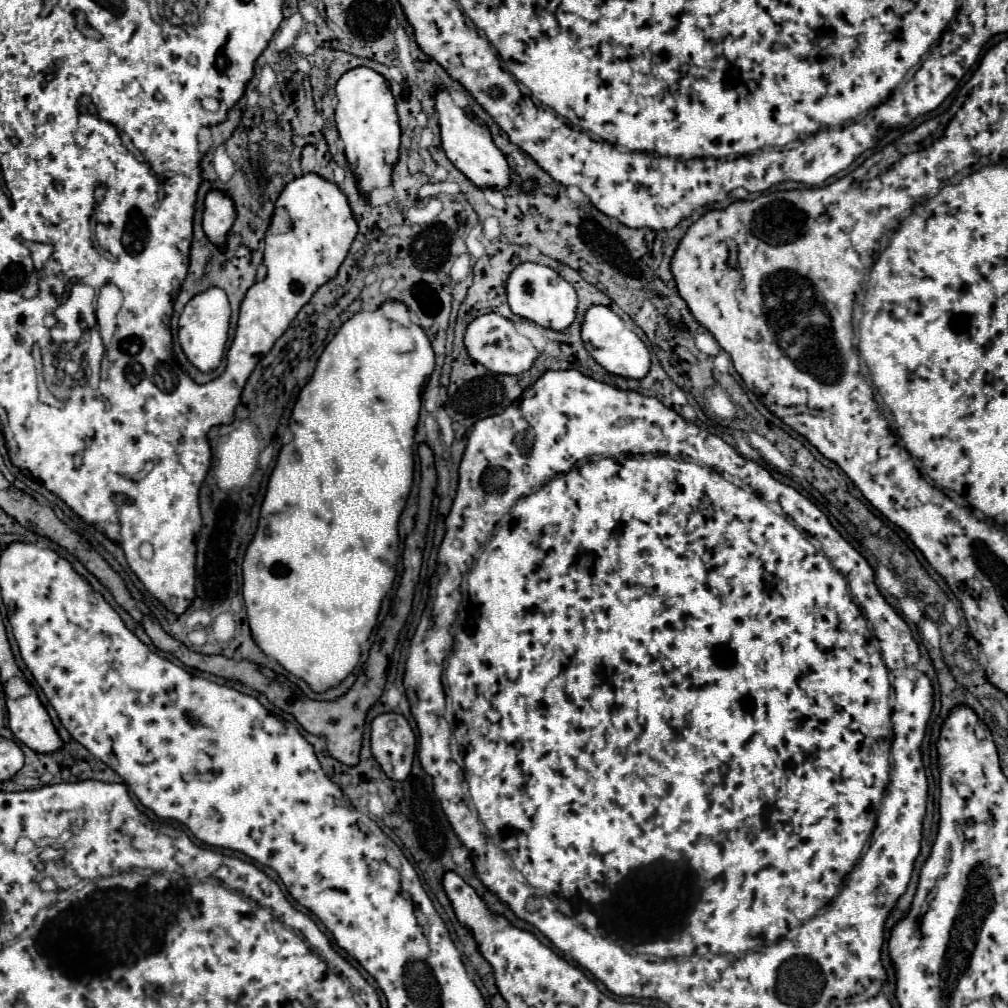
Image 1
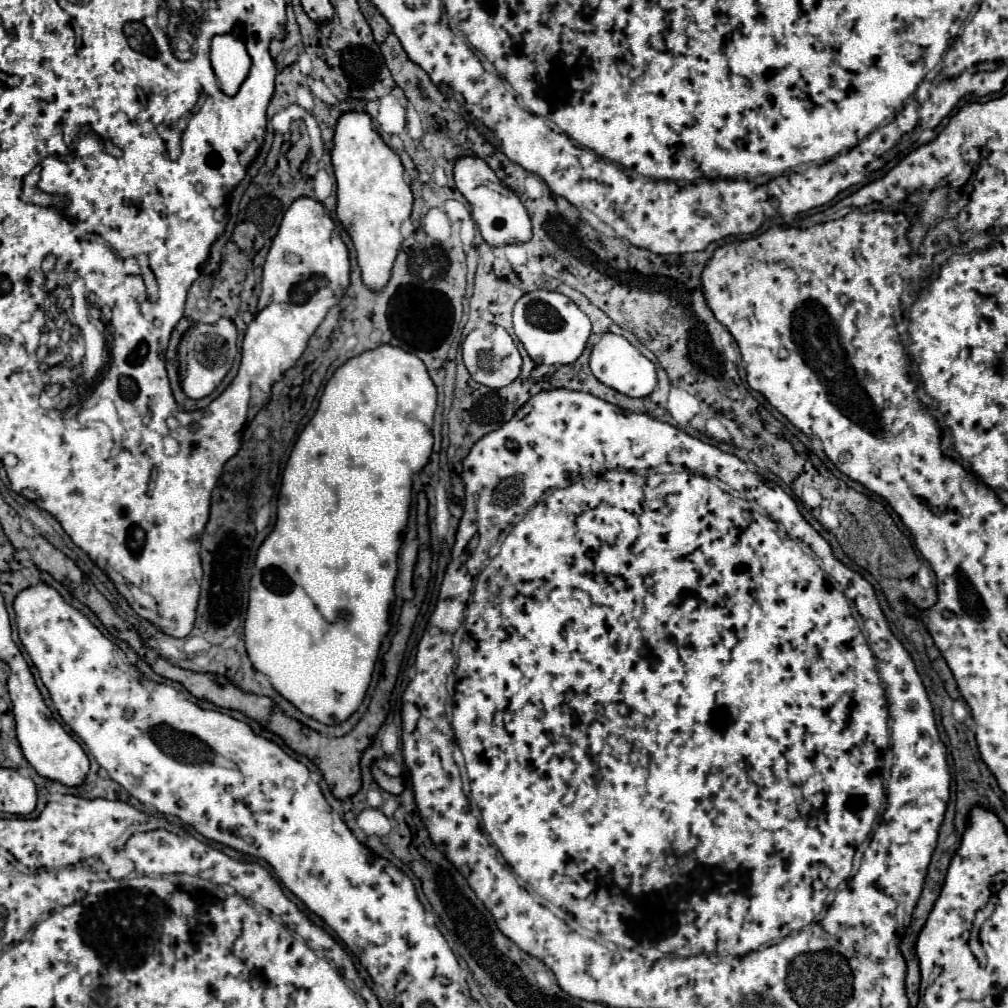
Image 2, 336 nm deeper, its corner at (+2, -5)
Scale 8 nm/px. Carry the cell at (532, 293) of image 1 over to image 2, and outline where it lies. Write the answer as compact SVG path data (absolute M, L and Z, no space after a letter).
M536 289L522 295L514 305L514 333L536 363L568 365L574 363L590 337L588 317L562 293Z

